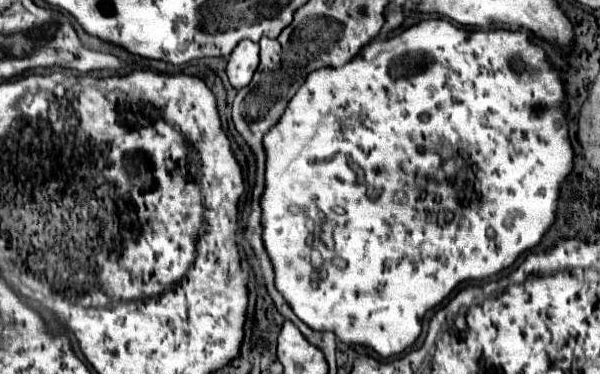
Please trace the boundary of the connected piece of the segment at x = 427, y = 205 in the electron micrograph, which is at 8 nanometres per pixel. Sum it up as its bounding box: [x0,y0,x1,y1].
[260,19,574,357]

